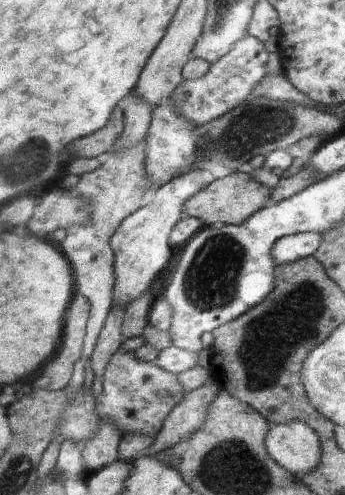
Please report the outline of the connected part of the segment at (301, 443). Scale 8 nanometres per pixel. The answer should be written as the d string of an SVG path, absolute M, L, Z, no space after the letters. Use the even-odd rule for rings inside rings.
M303 422L271 425L265 438L268 456L296 478L302 479L319 466L322 449L316 433Z

